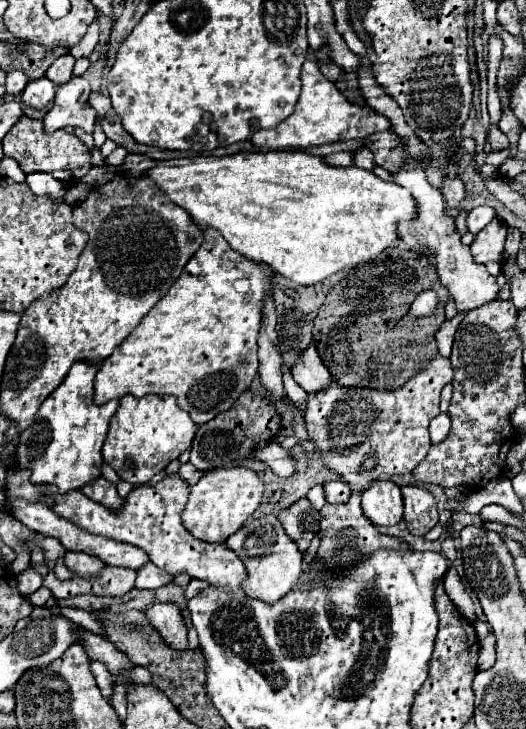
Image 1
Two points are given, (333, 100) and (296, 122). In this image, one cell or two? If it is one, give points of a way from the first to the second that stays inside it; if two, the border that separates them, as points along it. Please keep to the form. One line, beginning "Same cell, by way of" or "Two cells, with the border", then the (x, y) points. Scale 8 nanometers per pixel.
Same cell, by way of (298, 117)

